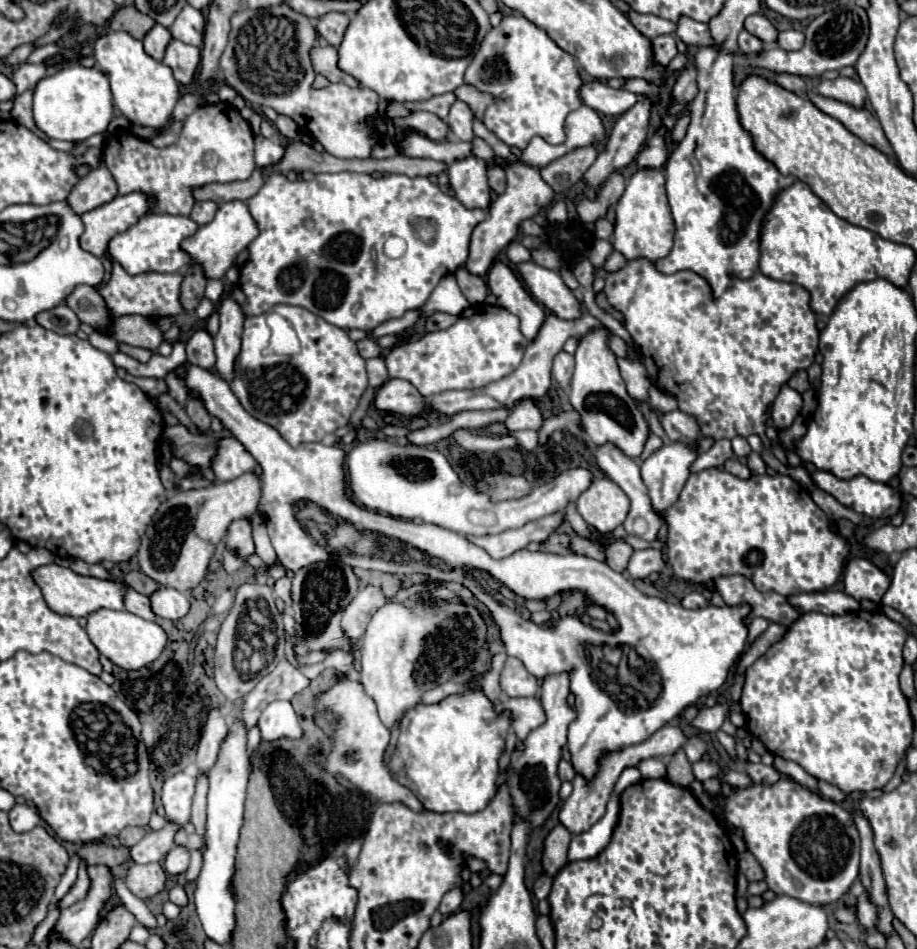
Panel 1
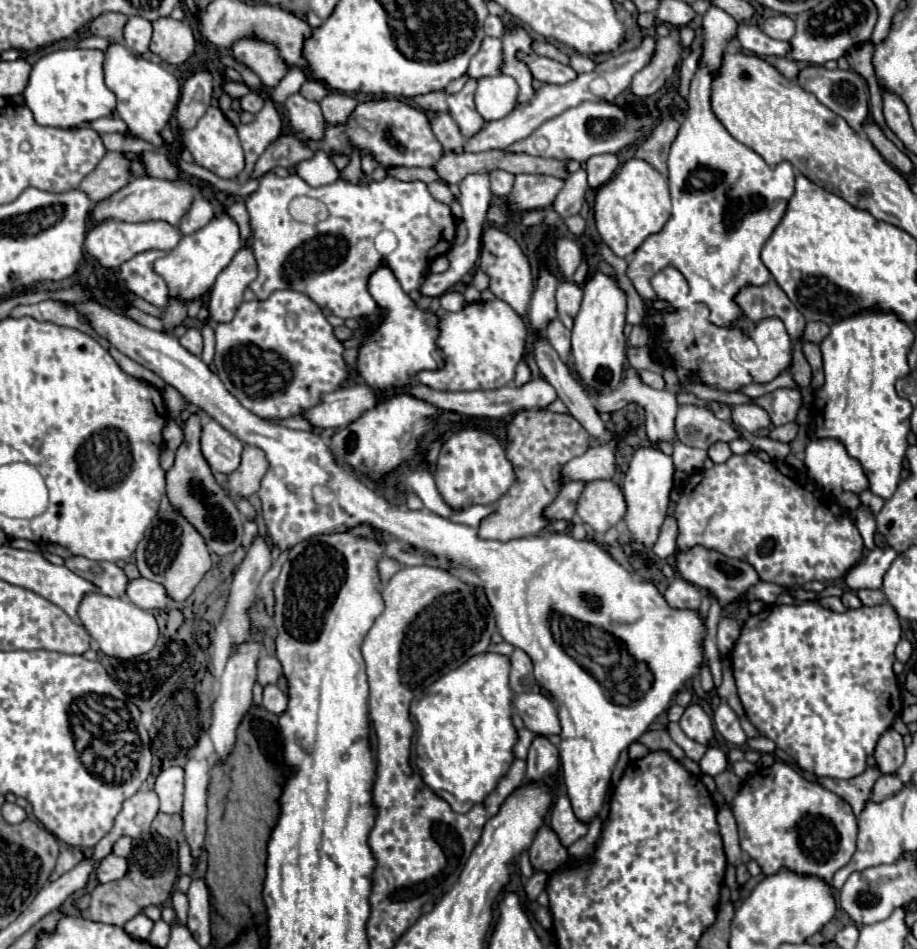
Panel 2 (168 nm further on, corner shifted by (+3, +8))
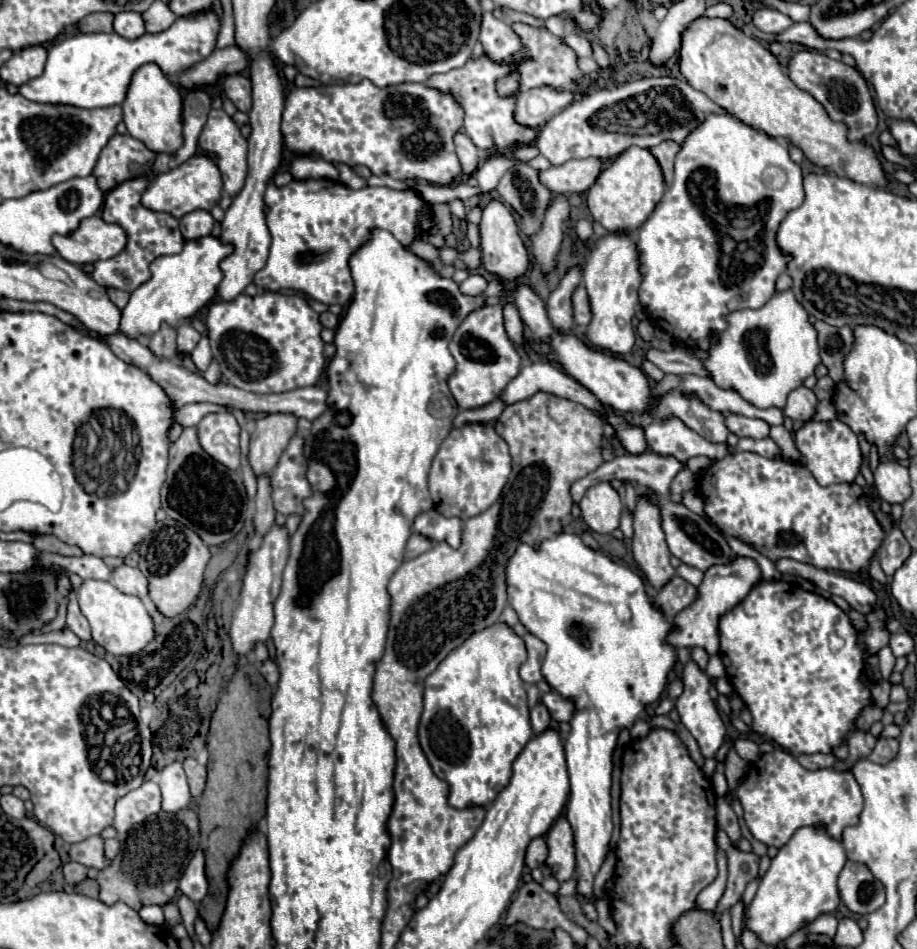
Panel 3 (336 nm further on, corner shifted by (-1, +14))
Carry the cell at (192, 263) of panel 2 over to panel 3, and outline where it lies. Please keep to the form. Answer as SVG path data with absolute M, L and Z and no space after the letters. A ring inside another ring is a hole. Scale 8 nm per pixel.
M209 234L197 240L187 240L179 254L159 256L151 262L151 280L141 284L133 294L129 304L123 308L121 332L131 338L143 338L159 330L161 324L179 324L195 316L205 304L209 304L217 292L217 286L223 278L219 262L233 254L233 244L223 242L221 238Z

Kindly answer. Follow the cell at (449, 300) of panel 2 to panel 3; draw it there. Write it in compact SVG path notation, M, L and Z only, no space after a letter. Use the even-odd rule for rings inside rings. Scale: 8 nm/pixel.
M471 274L465 282L459 284L459 290L461 290L463 294L467 294L467 296L479 296L479 294L483 294L485 286L487 286L487 280L485 280L483 276Z

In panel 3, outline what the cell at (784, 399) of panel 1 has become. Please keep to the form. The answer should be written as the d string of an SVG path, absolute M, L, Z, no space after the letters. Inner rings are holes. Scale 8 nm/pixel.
M799 386L789 392L783 414L791 420L805 420L807 422L807 420L811 420L815 406L817 406L817 398L815 398L813 390Z

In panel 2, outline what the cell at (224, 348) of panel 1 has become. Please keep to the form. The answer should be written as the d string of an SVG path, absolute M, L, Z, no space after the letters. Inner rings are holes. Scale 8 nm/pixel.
M241 246L231 264L219 274L209 292L209 322L229 322L243 302L245 288L255 280L257 266L249 246Z

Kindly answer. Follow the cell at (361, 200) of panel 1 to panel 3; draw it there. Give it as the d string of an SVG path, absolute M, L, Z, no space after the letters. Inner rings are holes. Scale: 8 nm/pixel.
M293 180L287 186L275 186L269 182L265 192L267 206L267 226L271 232L271 250L263 270L255 274L255 284L259 290L297 290L311 296L317 302L327 306L339 304L347 306L355 294L355 284L351 278L349 258L371 240L371 232L375 228L389 230L405 248L417 238L419 216L423 214L425 200L411 188L407 190L391 190L391 188L371 188L365 186L361 190L351 190L335 180Z

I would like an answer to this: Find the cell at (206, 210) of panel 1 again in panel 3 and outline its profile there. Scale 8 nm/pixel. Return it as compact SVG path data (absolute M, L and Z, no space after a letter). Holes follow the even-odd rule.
M193 210L179 220L181 234L185 240L197 240L199 236L207 236L213 230L213 216L207 210Z

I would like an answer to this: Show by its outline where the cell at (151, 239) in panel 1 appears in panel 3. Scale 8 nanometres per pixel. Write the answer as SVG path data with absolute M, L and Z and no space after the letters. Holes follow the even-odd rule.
M91 216L83 220L83 224L71 236L53 236L53 246L71 264L93 264L99 260L109 260L123 252L127 246L127 232L119 224L105 222L101 216Z

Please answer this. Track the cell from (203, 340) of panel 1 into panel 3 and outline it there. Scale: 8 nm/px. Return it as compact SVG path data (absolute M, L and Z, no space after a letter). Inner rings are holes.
M181 322L177 326L177 350L179 352L193 352L199 338L201 338L201 334L197 330L193 330L193 326L189 322Z

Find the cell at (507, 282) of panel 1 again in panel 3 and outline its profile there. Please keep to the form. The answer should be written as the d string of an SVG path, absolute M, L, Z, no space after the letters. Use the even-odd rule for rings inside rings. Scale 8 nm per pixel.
M491 200L483 208L479 232L481 232L481 264L489 274L493 274L497 280L501 280L505 284L515 284L517 278L521 278L521 274L527 274L527 270L529 270L527 248L523 244L523 238L519 234L515 218L501 202Z

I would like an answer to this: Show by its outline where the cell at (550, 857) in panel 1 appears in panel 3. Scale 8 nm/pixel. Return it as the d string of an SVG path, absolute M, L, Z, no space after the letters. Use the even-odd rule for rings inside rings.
M539 836L539 838L531 840L531 844L529 844L529 848L527 848L527 856L525 856L525 864L527 864L529 868L539 868L539 866L545 864L547 854L549 854L549 850L547 850L547 842L545 842L543 836Z

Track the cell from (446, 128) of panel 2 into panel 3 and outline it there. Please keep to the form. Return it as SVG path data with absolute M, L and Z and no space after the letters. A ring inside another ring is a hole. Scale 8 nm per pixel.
M457 132L455 134L455 138L453 138L453 142L455 142L455 148L457 148L457 156L459 156L459 160L461 160L461 166L463 166L463 172L465 174L471 174L475 168L477 168L477 164L479 164L479 148L469 140L469 136L467 134L463 134L463 132Z

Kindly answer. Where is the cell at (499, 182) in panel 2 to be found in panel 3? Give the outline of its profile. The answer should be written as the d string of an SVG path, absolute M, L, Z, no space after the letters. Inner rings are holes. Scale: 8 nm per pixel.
M517 164L505 172L497 184L497 192L503 202L511 204L513 210L521 216L521 228L527 236L533 236L545 216L545 210L551 200L551 192L539 184L539 170Z

